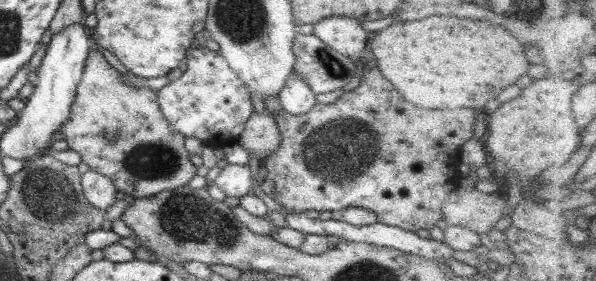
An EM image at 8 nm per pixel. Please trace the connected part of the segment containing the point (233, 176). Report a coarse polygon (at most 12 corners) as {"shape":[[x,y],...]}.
{"shape":[[226,164],[213,185],[225,197],[250,193],[254,169]]}

